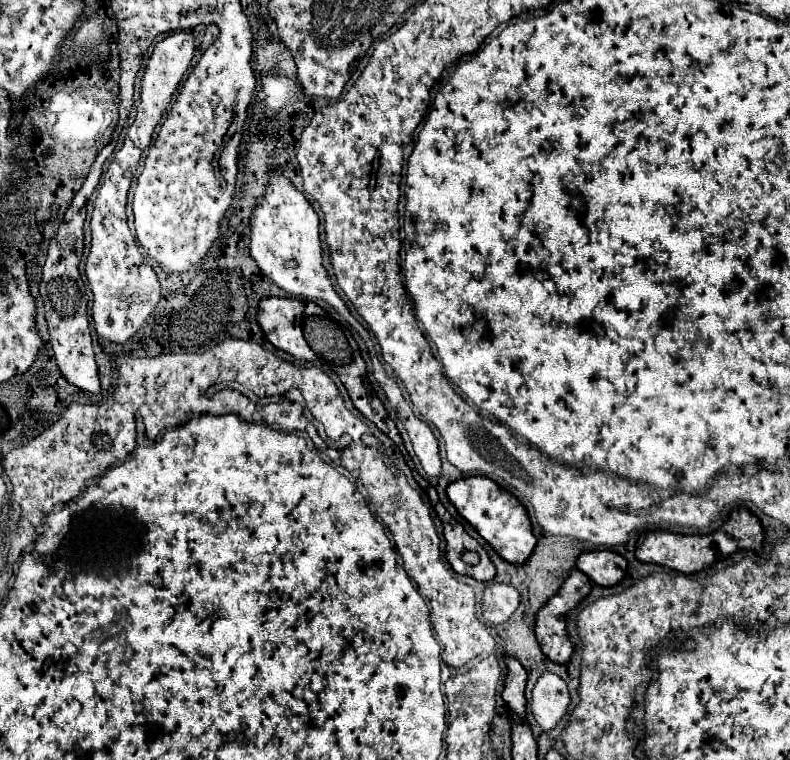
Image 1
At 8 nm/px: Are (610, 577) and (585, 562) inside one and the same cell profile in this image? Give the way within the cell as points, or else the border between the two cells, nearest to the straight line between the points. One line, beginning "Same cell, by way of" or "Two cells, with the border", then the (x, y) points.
Same cell, by way of (597, 568)

